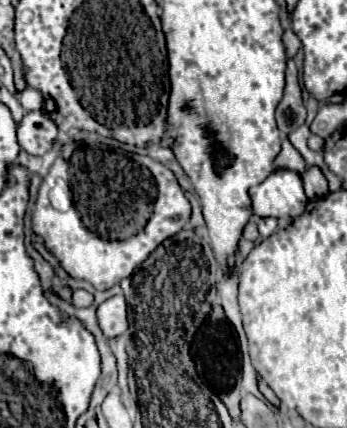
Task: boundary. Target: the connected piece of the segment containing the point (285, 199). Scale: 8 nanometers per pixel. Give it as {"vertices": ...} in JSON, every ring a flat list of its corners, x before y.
{"vertices":[[291,170,271,172,267,180,253,186,249,194,253,200,253,212,261,218,297,218,303,214,307,204,301,176]]}

